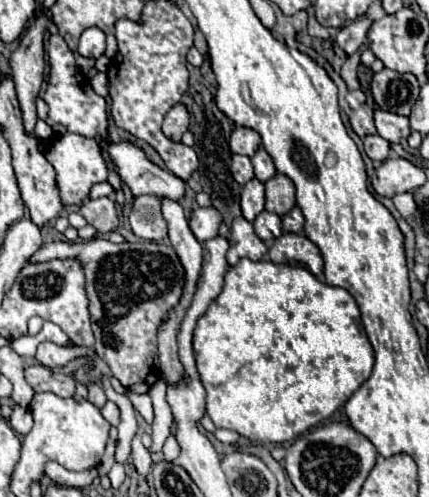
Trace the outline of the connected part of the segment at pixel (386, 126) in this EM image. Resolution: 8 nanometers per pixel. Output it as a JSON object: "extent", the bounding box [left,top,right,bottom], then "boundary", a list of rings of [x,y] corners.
{"extent":[375,111,411,143],"boundary":[[[375,111],[375,125],[377,125],[377,133],[387,139],[389,143],[401,143],[411,135],[411,127],[409,127],[409,117],[397,115],[397,113],[389,113],[389,111]]]}

